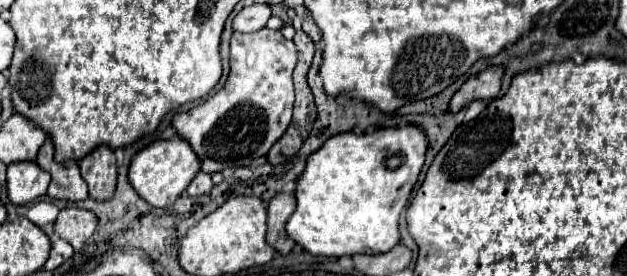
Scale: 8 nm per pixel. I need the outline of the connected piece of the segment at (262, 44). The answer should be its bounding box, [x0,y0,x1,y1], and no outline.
[173,28,297,172]

